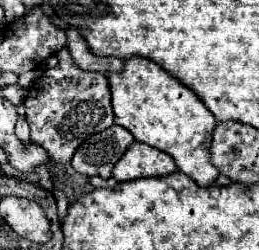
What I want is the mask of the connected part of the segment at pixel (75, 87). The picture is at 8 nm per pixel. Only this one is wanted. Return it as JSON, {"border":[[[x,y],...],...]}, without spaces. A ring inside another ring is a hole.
{"border":[[[62,48],[58,54],[58,66],[46,70],[28,90],[24,100],[26,120],[30,124],[30,138],[42,146],[52,162],[68,164],[76,148],[92,134],[102,132],[114,124],[110,106],[110,88],[102,72],[86,72],[78,68],[68,52]]]}

